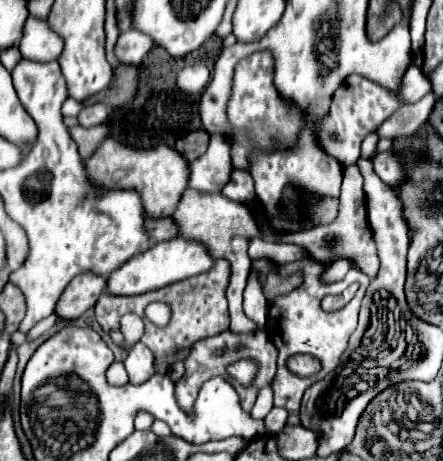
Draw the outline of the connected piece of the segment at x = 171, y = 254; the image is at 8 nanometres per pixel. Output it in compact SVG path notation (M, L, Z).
M172 238L168 242L158 242L146 252L130 258L126 264L122 264L118 270L114 270L108 276L108 292L120 294L120 296L134 296L150 290L158 290L162 286L168 286L178 280L186 280L190 276L202 274L214 266L214 256L206 252L204 244L198 244L198 240L182 240Z

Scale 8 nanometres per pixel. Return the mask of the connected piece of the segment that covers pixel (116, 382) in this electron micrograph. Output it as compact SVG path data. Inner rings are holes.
M114 362L108 368L108 382L112 386L124 386L124 384L128 384L128 374L126 374L126 368L124 368L122 362Z

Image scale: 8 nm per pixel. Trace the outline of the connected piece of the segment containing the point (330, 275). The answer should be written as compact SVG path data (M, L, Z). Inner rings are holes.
M338 260L338 262L334 262L332 266L328 266L328 270L324 274L324 282L342 280L350 268L352 268L352 262L350 260Z

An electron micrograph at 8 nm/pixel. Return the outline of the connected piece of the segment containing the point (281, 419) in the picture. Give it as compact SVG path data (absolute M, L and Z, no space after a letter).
M272 408L268 412L268 416L264 418L264 424L266 424L266 432L268 434L278 434L282 432L282 428L286 426L286 418L288 418L288 412L284 408Z

